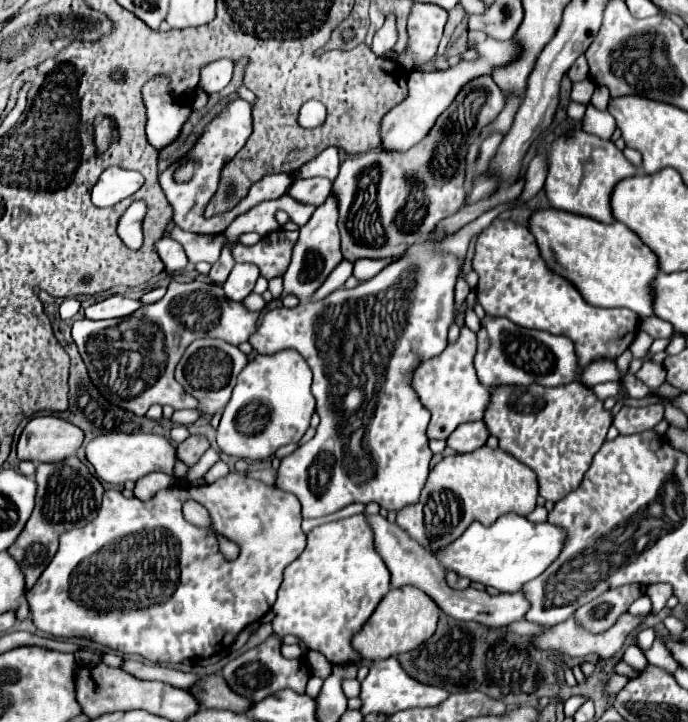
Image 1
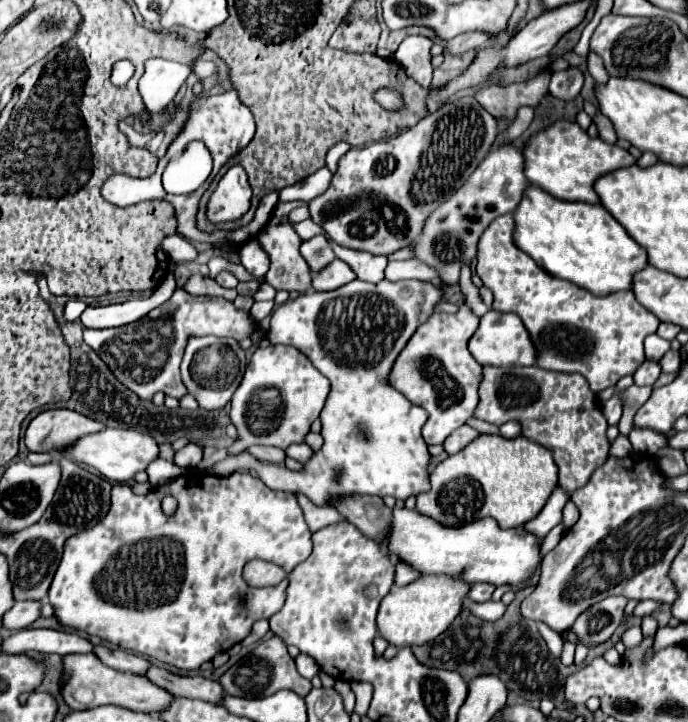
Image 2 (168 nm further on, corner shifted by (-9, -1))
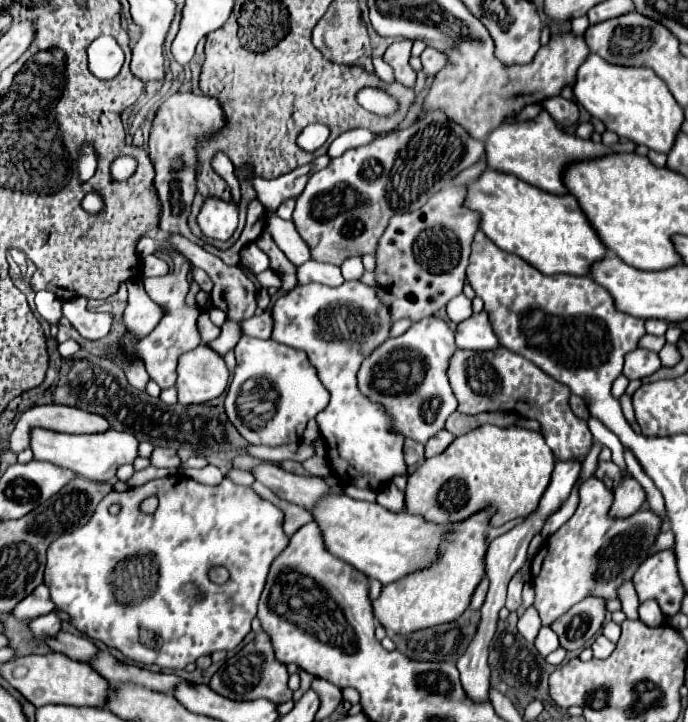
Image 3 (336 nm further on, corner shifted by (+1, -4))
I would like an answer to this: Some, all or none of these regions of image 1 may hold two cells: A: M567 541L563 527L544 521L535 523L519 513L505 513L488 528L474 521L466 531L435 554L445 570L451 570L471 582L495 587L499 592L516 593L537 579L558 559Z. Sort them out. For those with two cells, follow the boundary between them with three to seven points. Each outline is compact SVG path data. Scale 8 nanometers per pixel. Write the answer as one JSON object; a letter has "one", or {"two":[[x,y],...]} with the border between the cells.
{"A":"one"}

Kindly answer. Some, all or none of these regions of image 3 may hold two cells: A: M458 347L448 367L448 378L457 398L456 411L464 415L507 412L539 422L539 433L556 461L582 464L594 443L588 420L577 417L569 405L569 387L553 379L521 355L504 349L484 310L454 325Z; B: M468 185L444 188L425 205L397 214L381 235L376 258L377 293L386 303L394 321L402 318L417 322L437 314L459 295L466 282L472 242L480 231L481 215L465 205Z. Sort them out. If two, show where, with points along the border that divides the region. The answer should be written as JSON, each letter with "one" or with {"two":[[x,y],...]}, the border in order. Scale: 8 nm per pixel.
{"A":{"two":[[501,346],[493,350],[458,349]]},"B":"one"}

